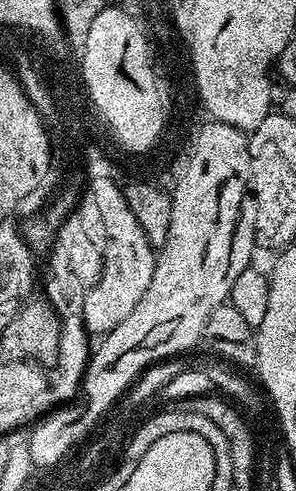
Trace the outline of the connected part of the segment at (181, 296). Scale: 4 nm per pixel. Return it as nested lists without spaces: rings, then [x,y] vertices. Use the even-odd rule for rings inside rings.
[[[208,120],[201,125],[197,136],[200,145],[192,165],[185,168],[171,192],[170,236],[166,236],[166,244],[159,247],[154,276],[150,276],[150,288],[146,288],[134,312],[130,312],[130,316],[126,316],[118,328],[103,335],[99,339],[100,347],[91,351],[88,367],[84,370],[84,381],[75,401],[45,414],[27,435],[32,443],[34,460],[42,466],[56,461],[67,449],[69,442],[79,438],[93,418],[106,412],[108,402],[116,406],[125,397],[129,387],[144,374],[142,372],[147,366],[163,358],[172,358],[190,349],[195,342],[199,343],[203,339],[210,312],[228,302],[228,293],[230,288],[234,288],[234,280],[238,280],[238,276],[242,276],[242,272],[253,265],[252,250],[257,249],[256,198],[250,185],[252,158],[248,151],[249,135],[230,124]]]

